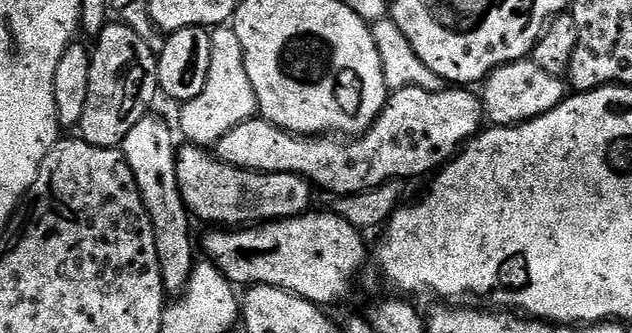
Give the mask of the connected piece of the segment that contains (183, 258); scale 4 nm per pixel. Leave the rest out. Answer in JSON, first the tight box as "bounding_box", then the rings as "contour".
{"bounding_box":[120,115,196,295],"contour":[[[148,115],[144,119],[140,119],[140,123],[136,123],[136,127],[132,127],[132,131],[128,131],[128,135],[122,140],[120,148],[121,148],[122,154],[124,156],[126,156],[126,162],[128,163],[128,167],[132,167],[132,175],[136,175],[136,187],[140,187],[140,195],[144,199],[144,207],[146,208],[146,210],[148,211],[148,215],[152,219],[152,231],[156,235],[156,255],[160,259],[160,275],[162,276],[162,282],[164,283],[164,287],[166,288],[167,294],[182,295],[186,292],[186,285],[189,283],[190,276],[192,275],[193,269],[194,269],[195,264],[196,264],[196,257],[194,257],[194,249],[195,249],[195,253],[196,253],[196,237],[195,237],[195,241],[194,241],[193,235],[190,234],[190,221],[192,222],[192,214],[191,214],[190,210],[186,208],[186,204],[184,203],[184,199],[182,198],[182,192],[180,191],[180,183],[178,182],[178,176],[176,175],[176,163],[178,162],[178,149],[176,148],[176,144],[174,145],[175,130],[172,128],[172,125],[171,125],[172,130],[170,130],[170,125],[169,125],[168,122],[161,121],[160,118],[154,117],[154,116],[155,115]]]}

